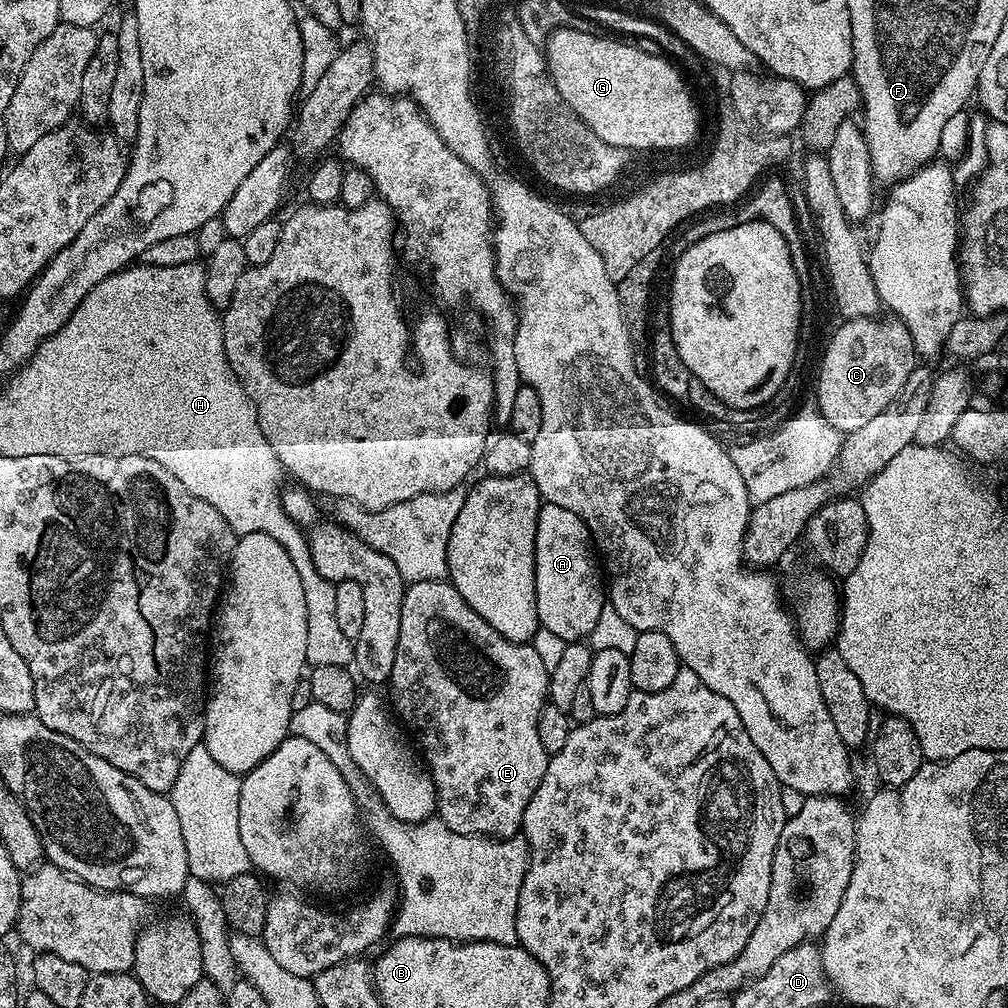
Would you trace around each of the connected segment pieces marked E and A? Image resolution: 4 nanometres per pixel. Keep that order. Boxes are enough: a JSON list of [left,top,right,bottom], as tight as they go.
[[390,579,550,840],[535,502,606,643]]

